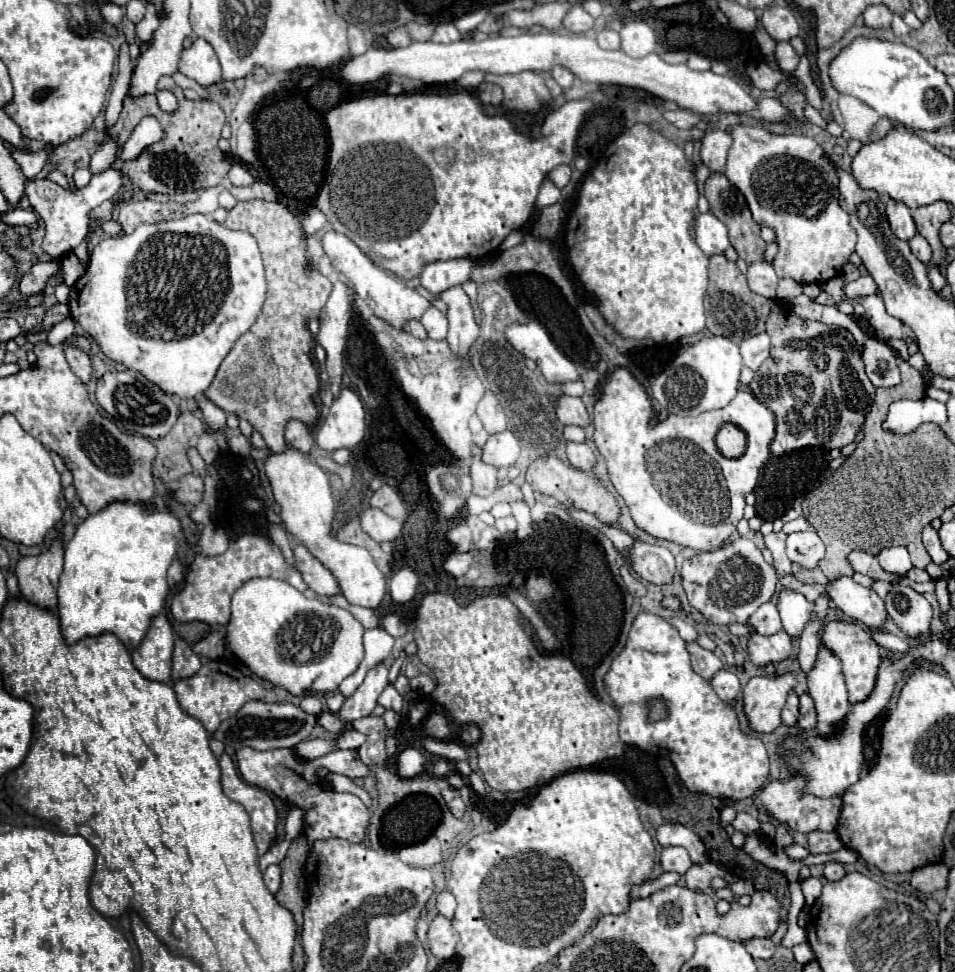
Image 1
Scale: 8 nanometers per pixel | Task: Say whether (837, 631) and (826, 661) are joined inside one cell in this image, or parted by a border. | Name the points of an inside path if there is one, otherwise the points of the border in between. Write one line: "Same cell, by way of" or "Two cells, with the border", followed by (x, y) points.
Two cells, with the border (820, 642), (823, 642), (839, 657), (842, 663), (845, 683), (847, 684), (849, 703), (852, 704)

